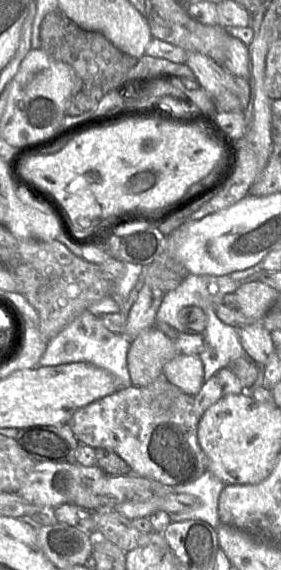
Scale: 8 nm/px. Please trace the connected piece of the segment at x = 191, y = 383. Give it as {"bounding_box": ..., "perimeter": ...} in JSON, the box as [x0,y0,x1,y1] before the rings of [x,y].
{"bounding_box":[163,354,204,396],"perimeter":[[[180,354],[167,362],[163,375],[183,392],[195,396],[202,388],[204,380],[203,362],[199,355]]]}

